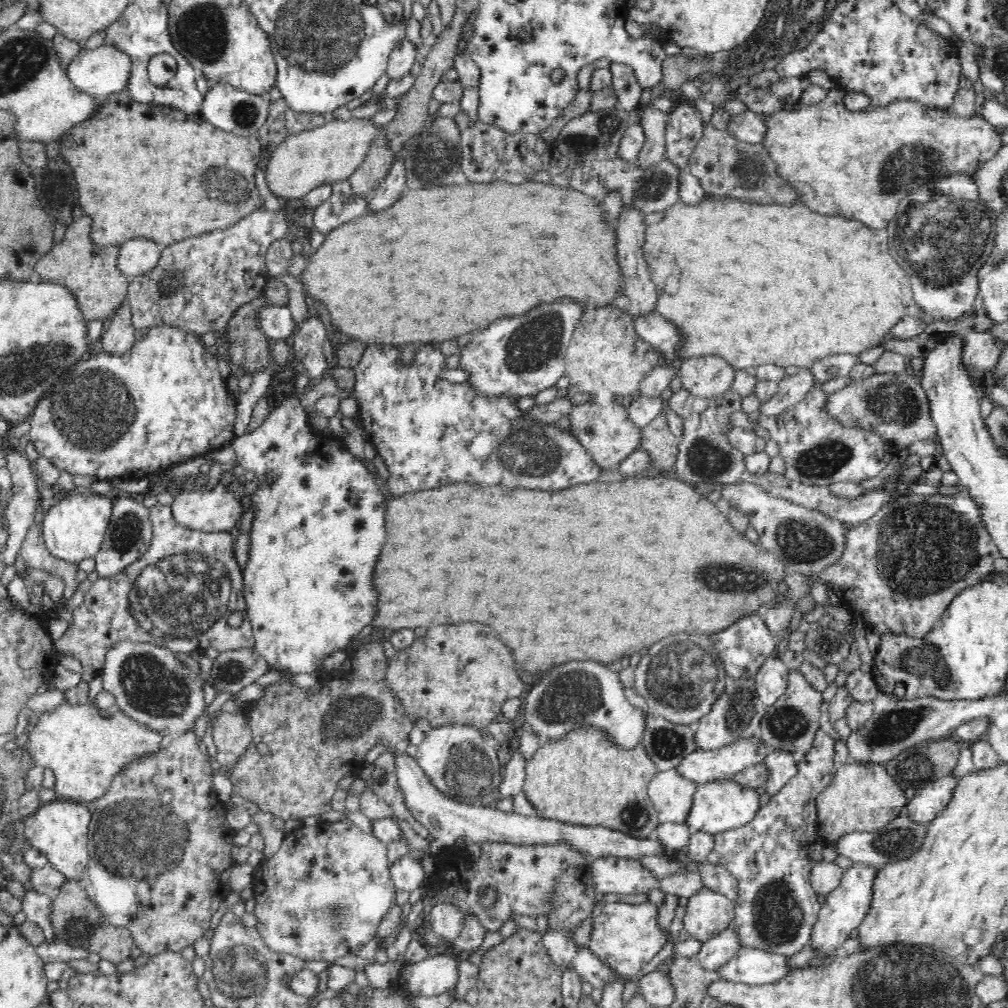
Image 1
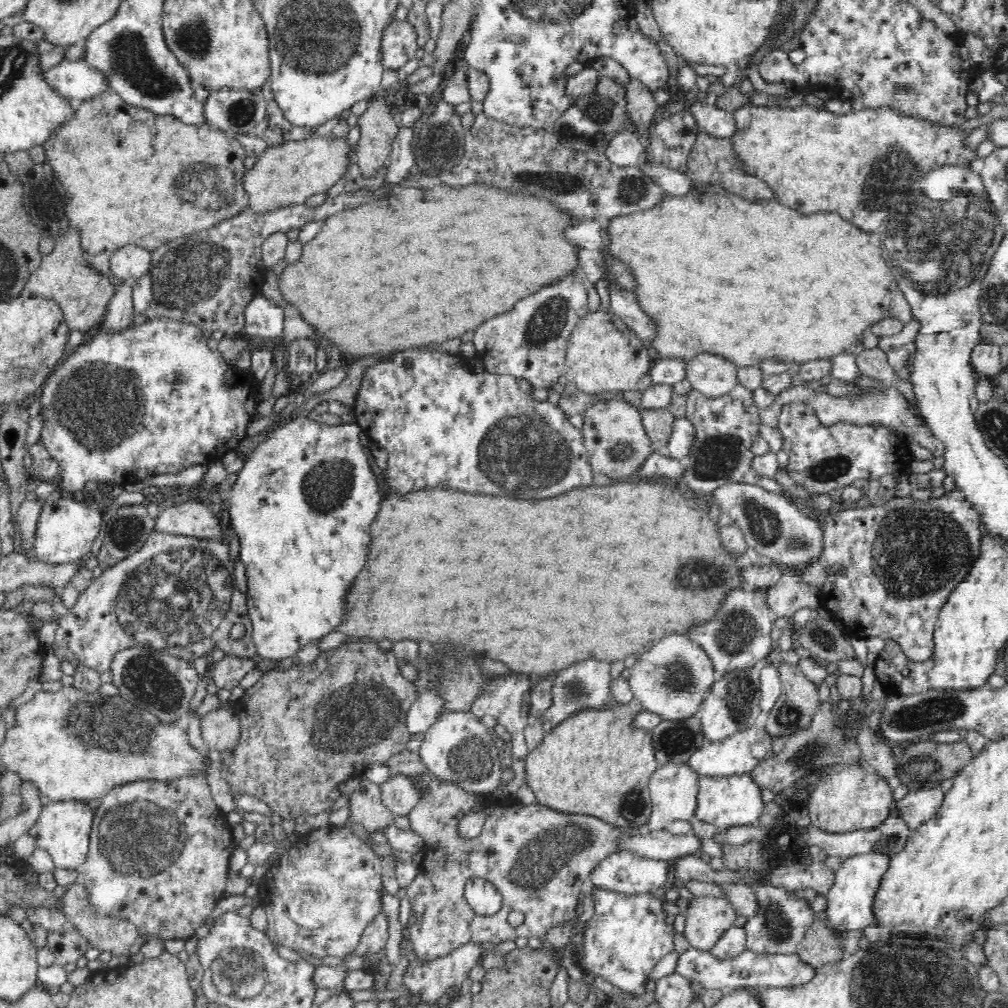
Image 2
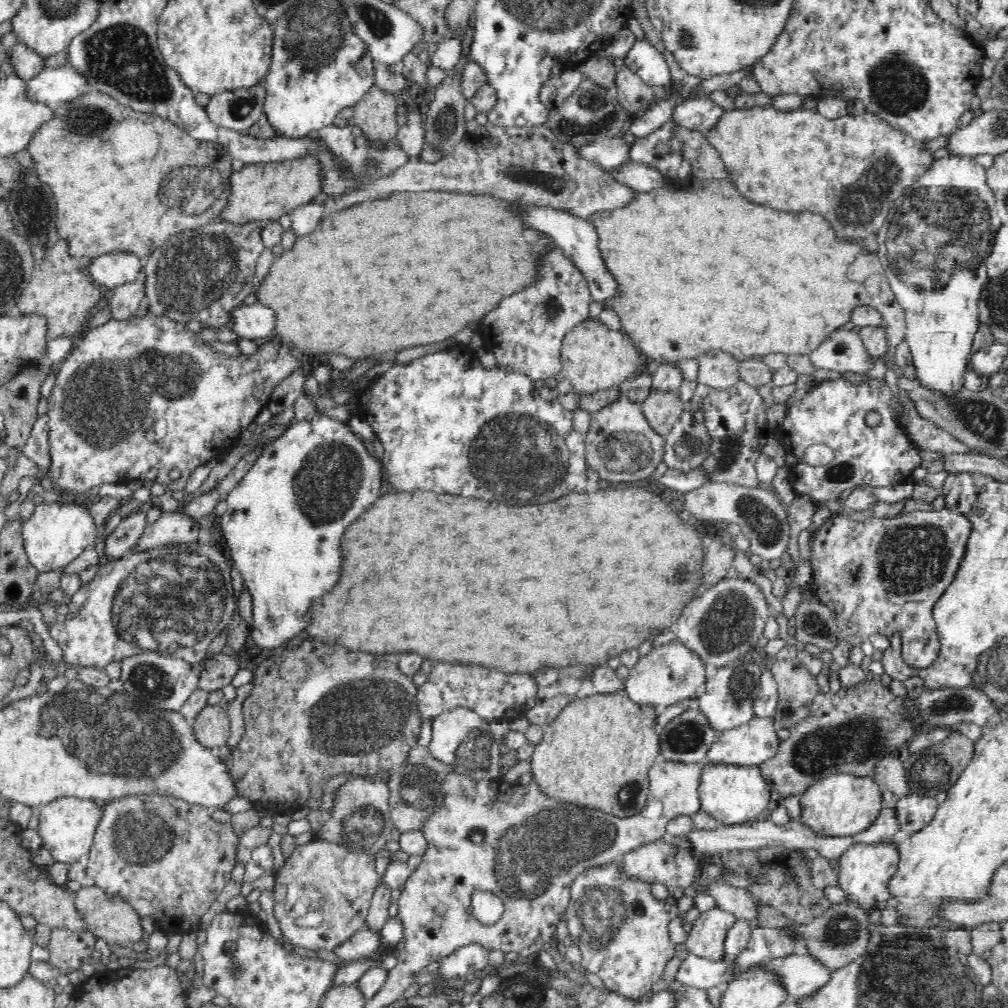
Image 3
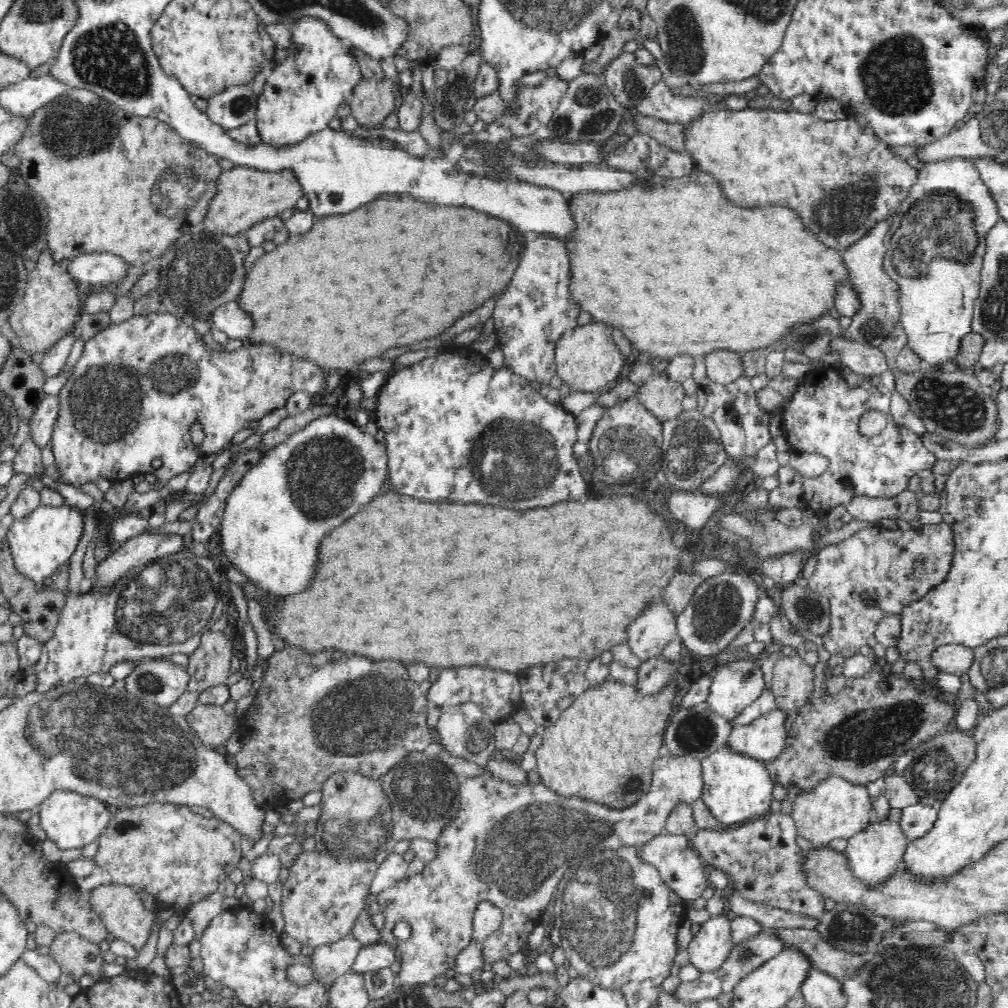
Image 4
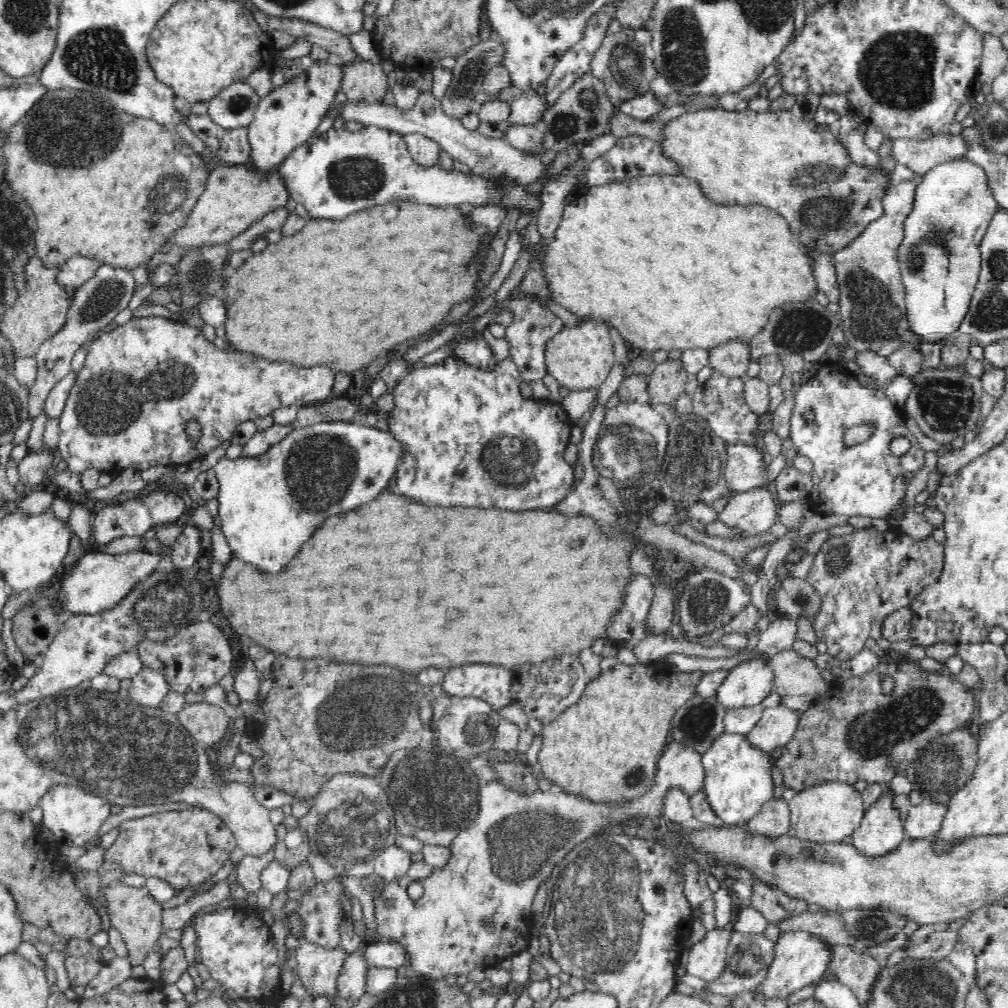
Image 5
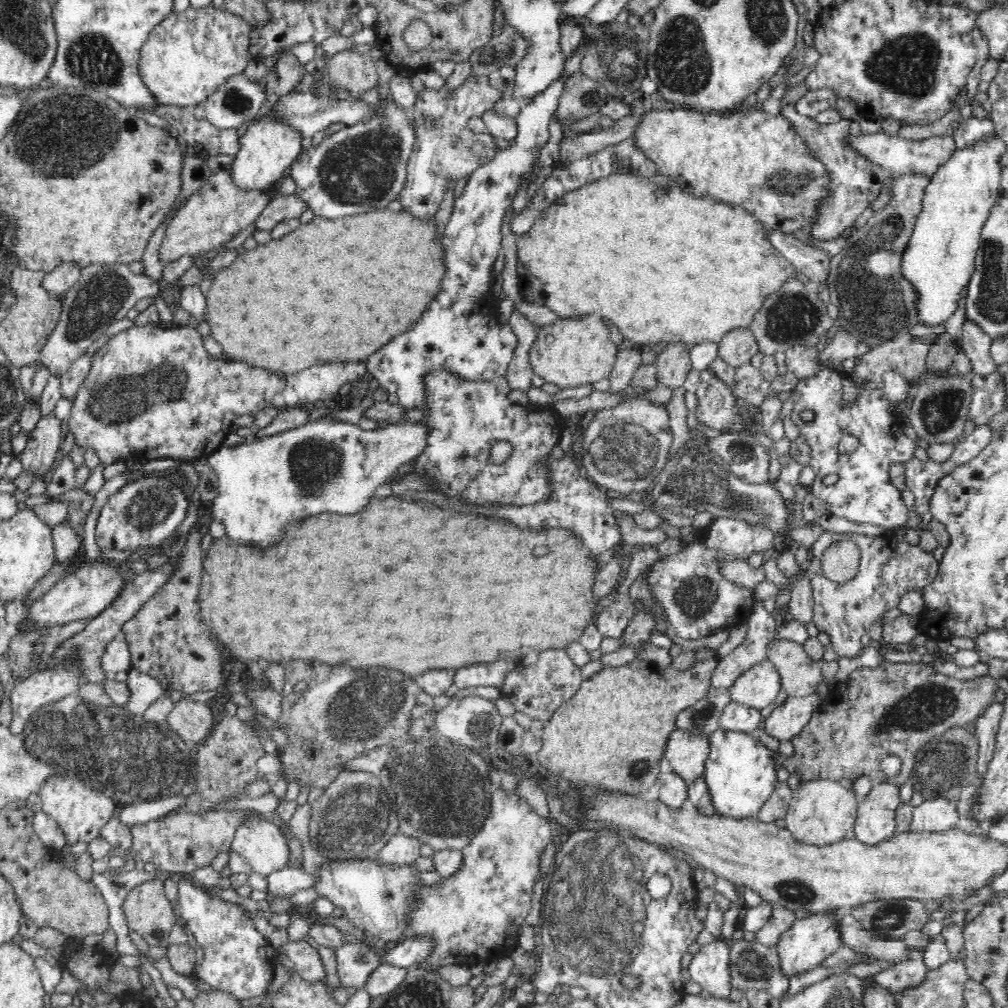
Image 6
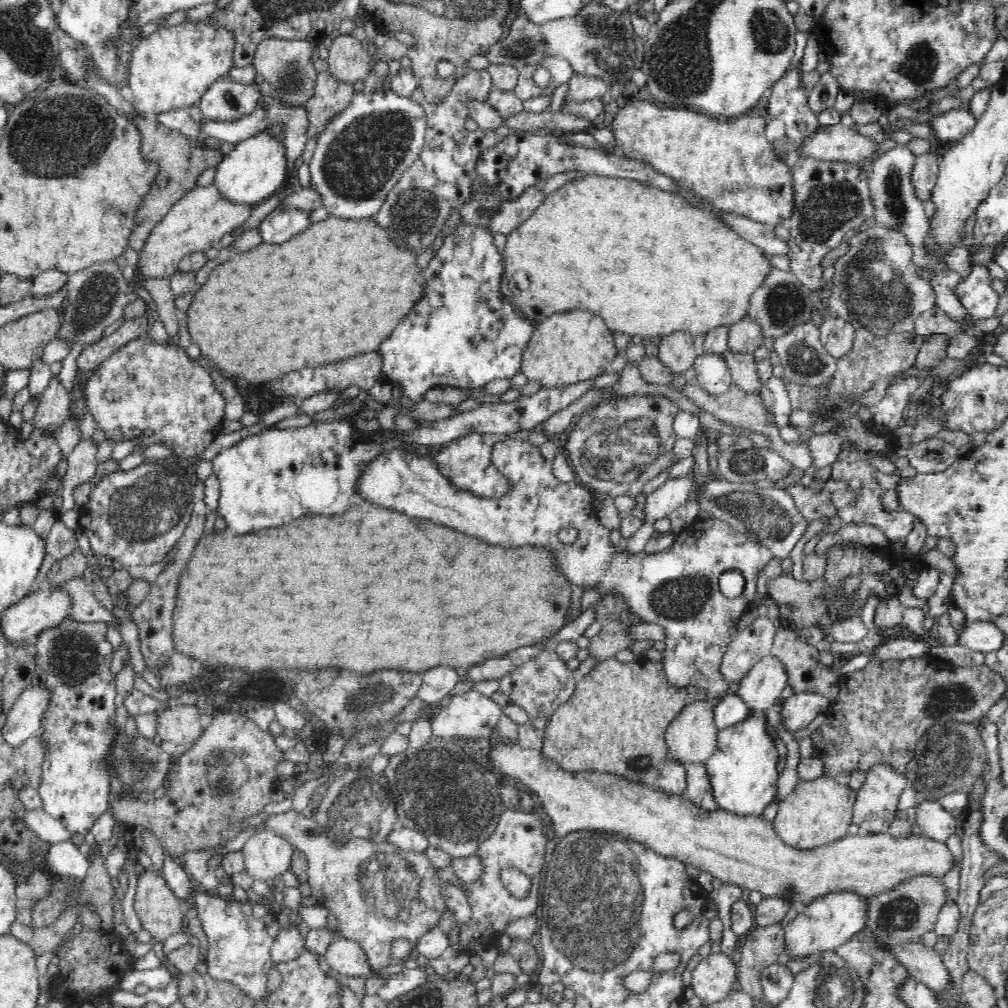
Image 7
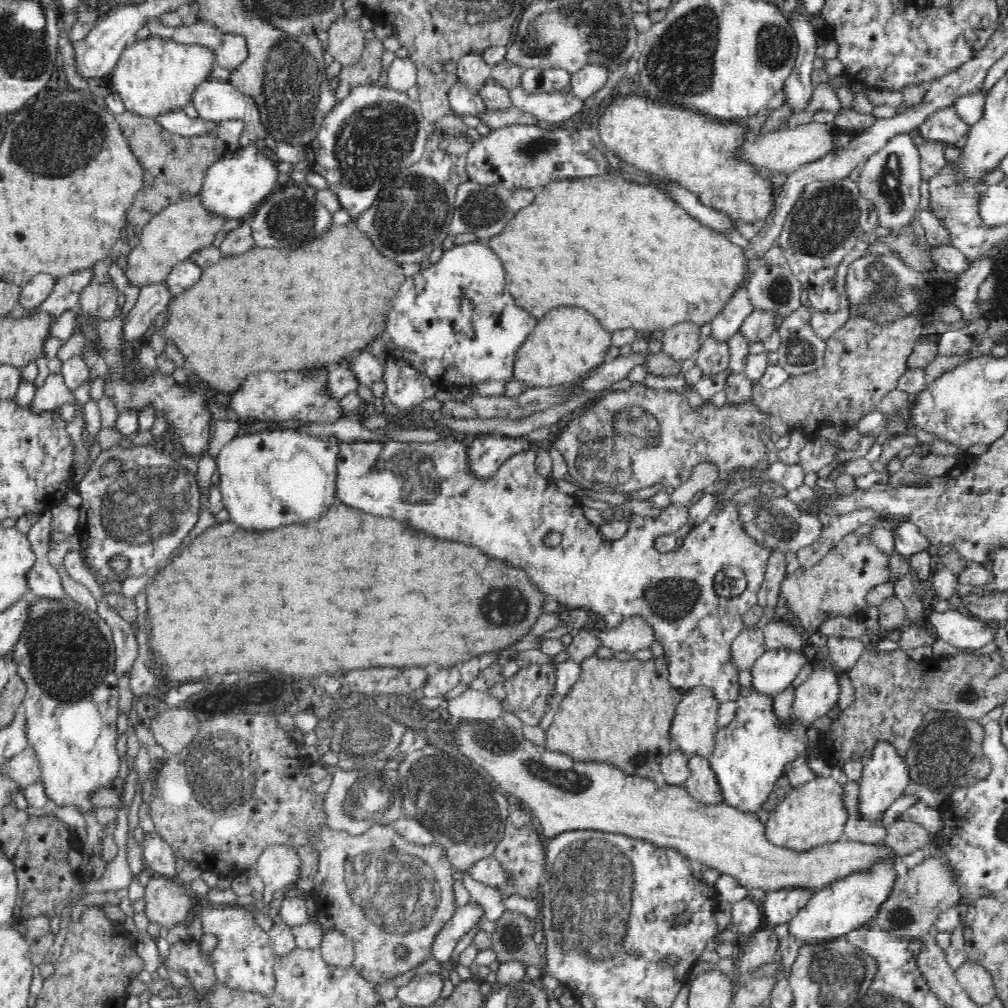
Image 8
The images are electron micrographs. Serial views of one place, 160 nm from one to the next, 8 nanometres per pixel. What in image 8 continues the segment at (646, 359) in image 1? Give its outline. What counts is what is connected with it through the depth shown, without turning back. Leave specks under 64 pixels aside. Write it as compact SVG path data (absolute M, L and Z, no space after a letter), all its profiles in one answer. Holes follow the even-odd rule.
M558 307L550 310L546 316L538 319L538 324L530 332L530 336L526 338L524 344L520 346L520 350L516 354L516 362L514 362L514 376L516 379L528 384L530 388L550 388L583 379L586 374L605 362L608 350L610 350L611 336L612 332L606 330L584 308Z

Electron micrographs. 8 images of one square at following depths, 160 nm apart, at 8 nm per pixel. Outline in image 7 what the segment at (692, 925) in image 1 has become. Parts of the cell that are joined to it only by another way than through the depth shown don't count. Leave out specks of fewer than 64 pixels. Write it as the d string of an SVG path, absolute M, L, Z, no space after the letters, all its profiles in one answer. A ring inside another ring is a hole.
M726 952L710 953L702 957L692 970L691 988L702 1004L725 999L737 981L734 957Z

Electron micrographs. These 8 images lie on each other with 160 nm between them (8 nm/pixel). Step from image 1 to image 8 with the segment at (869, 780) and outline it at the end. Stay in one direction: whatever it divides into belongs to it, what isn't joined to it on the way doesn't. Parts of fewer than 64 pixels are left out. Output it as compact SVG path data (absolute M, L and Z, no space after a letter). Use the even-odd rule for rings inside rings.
M816 776L814 779L800 784L800 786L793 787L793 790L769 813L768 821L765 824L768 840L779 847L795 851L807 851L845 837L844 826L848 822L848 807L844 801L846 789L842 786L843 784L839 784L834 778Z

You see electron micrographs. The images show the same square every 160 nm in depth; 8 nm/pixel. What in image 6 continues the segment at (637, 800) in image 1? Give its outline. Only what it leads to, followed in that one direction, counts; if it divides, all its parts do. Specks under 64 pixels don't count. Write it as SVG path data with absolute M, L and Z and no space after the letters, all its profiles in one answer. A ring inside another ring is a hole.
M717 658L706 659L695 664L694 668L688 670L676 670L669 668L660 668L654 662L644 662L637 660L634 663L622 666L604 666L598 673L586 678L585 682L580 686L580 689L574 694L574 697L554 712L549 721L544 722L542 740L543 744L537 754L534 756L538 762L538 767L542 774L551 776L560 776L562 779L570 780L572 784L576 782L580 788L584 786L592 786L598 790L606 790L606 792L620 792L620 795L640 795L649 789L659 777L659 766L663 759L663 750L669 739L670 734L675 728L675 720L678 713L684 708L694 706L706 694L710 687L710 677L717 668Z

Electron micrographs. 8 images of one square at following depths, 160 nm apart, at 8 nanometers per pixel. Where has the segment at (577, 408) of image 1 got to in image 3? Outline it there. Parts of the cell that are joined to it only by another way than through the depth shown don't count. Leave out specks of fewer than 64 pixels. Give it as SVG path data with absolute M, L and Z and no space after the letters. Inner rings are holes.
M624 395L591 413L590 428L584 437L588 476L585 492L588 494L596 492L597 486L603 484L634 484L651 478L665 453L664 437L652 430L641 411L640 404L630 401Z

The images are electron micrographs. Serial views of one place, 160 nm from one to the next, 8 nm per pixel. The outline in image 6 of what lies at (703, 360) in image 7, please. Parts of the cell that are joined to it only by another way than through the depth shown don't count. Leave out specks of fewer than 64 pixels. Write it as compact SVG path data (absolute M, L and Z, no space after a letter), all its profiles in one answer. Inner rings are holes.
M709 369L701 371L695 394L698 399L695 417L704 427L712 428L718 434L745 430L732 389Z

